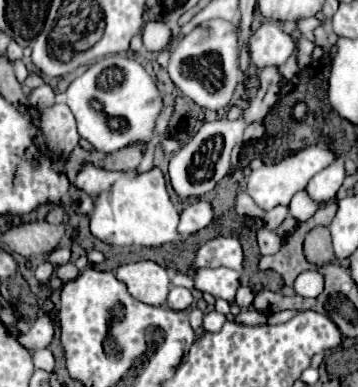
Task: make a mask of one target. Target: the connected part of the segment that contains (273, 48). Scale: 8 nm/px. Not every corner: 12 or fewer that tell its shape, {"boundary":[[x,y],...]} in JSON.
{"boundary":[[267,20],[249,40],[251,62],[281,66],[295,40]]}

